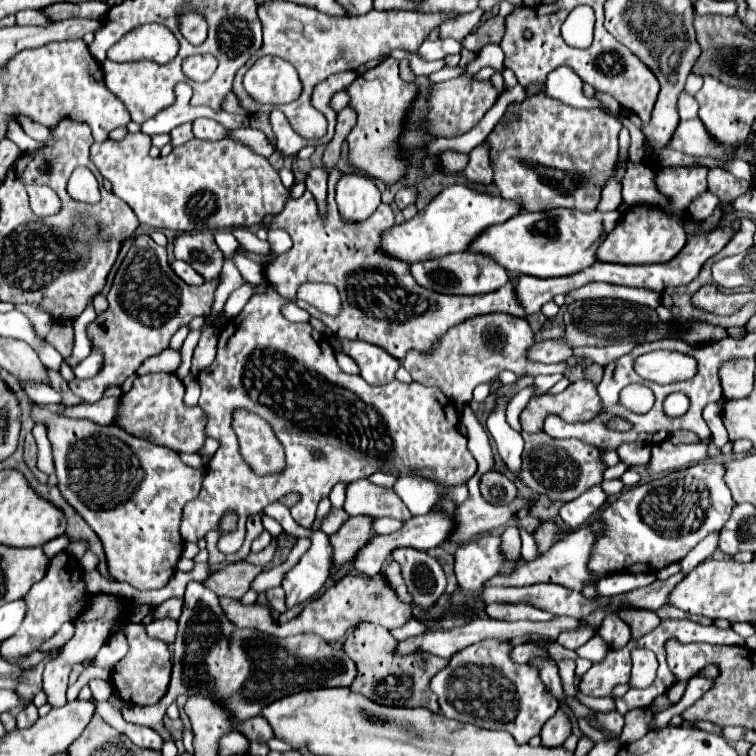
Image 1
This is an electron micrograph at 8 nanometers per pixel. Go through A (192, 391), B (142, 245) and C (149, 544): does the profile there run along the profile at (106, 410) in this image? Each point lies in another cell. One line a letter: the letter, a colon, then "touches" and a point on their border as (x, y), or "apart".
A: apart
B: touches (94, 402)
C: touches (89, 419)

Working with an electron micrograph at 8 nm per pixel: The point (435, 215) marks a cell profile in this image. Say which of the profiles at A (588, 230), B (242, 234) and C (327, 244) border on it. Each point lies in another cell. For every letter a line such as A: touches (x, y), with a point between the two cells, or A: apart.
A: touches (489, 227)
B: apart
C: touches (384, 252)

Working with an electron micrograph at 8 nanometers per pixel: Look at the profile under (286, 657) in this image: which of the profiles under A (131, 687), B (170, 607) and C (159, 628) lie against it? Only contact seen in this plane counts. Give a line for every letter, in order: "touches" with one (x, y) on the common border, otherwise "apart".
A: touches (168, 684)
B: touches (181, 608)
C: touches (176, 632)

